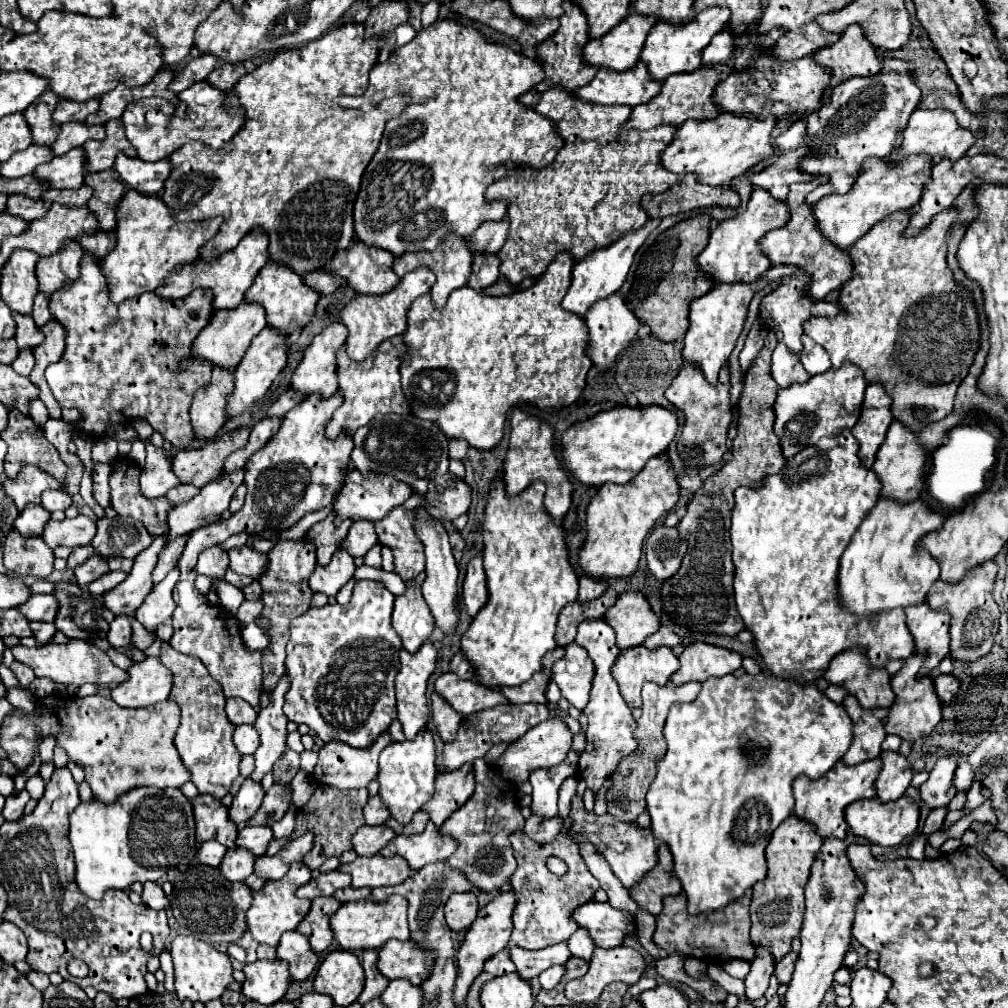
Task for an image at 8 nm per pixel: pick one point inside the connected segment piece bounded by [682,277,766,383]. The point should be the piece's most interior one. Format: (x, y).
(716, 319)

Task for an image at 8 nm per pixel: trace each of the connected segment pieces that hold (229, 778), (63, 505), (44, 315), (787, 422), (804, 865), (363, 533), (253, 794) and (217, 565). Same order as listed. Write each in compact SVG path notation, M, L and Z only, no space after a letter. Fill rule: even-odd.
M162 643L158 659L174 675L174 687L172 687L170 699L178 703L182 711L182 721L174 737L176 749L184 765L192 773L192 783L198 787L198 791L208 793L216 799L222 799L230 791L232 781L240 775L240 761L242 761L242 755L238 753L232 741L234 725L228 721L224 711L226 699L224 699L222 687L208 673L208 669L198 657L184 655L172 649L168 643Z
M56 489L56 491L46 491L42 495L42 505L48 511L66 511L72 505L72 497L64 491L64 489Z
M38 293L36 295L36 301L34 301L34 311L32 311L32 317L36 321L36 325L46 325L50 319L52 319L52 313L50 313L50 307L48 307L48 297L46 293Z
M844 361L838 369L832 367L826 373L814 375L810 381L802 385L794 383L786 389L780 389L778 399L774 403L774 411L776 411L774 433L780 439L784 457L786 459L794 457L800 449L814 445L820 437L832 437L842 427L850 429L860 417L866 385L868 383L864 379L864 371L852 365L850 361ZM840 407L842 407L842 413L840 413Z
M794 813L784 819L774 831L768 847L768 879L754 885L750 915L752 915L752 943L772 949L776 961L782 959L790 951L790 943L794 935L800 935L802 917L804 917L804 885L810 877L810 867L814 861L814 853L820 851L822 839L816 829L804 821L798 821ZM780 905L780 907L778 907ZM788 905L788 909L784 909Z
M354 521L342 547L348 549L354 557L362 557L376 543L378 543L378 539L376 539L376 531L374 531L374 523L372 521Z
M246 779L240 787L240 791L234 795L234 803L230 807L230 819L234 823L242 823L246 819L250 819L260 803L264 799L264 789L262 789L262 783L254 781L254 779Z
M210 547L206 551L202 551L200 559L198 559L198 565L196 565L196 571L200 575L208 575L208 577L224 577L228 569L228 553L222 549L222 547Z

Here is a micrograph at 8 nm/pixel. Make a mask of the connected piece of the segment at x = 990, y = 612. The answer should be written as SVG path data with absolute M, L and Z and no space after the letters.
M986 561L984 565L972 567L960 583L950 585L950 583L944 583L942 579L938 579L932 585L932 589L928 591L928 597L926 597L928 605L932 605L932 609L948 611L952 615L950 657L954 661L964 661L964 663L978 661L980 657L990 653L990 647L994 645L994 635L998 633L998 619L1000 619L1000 609L992 597L996 573L998 573L996 561Z

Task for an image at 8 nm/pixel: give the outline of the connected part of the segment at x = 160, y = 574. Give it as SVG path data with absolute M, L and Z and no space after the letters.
M180 535L180 537L172 539L172 541L162 549L160 559L158 559L158 565L156 565L154 573L152 573L154 583L162 581L162 579L168 575L168 571L172 571L172 569L178 565L178 559L180 559L180 555L182 555L182 549L184 549L184 545L186 545L186 539L188 539L186 535Z

